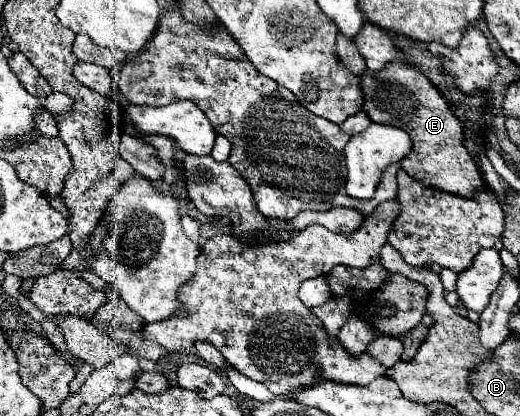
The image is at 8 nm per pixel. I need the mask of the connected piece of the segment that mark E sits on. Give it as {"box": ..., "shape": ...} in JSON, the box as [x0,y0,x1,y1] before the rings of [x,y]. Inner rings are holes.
{"box":[362,61,484,197],"shape":[[[392,61],[378,73],[366,71],[362,75],[362,91],[364,111],[372,121],[400,127],[410,135],[414,153],[402,161],[402,167],[410,177],[422,181],[424,187],[434,187],[460,197],[470,197],[484,187],[482,173],[466,151],[460,119],[454,115],[440,91],[426,81],[426,75],[404,61]]]}

